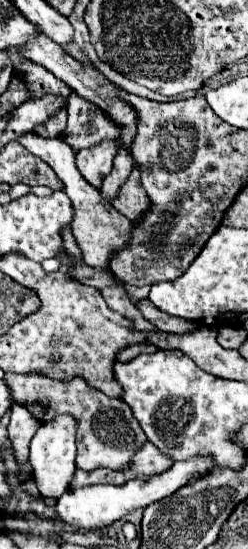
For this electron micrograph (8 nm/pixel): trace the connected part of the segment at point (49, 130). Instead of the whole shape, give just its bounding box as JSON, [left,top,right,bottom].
[31,107,67,139]

